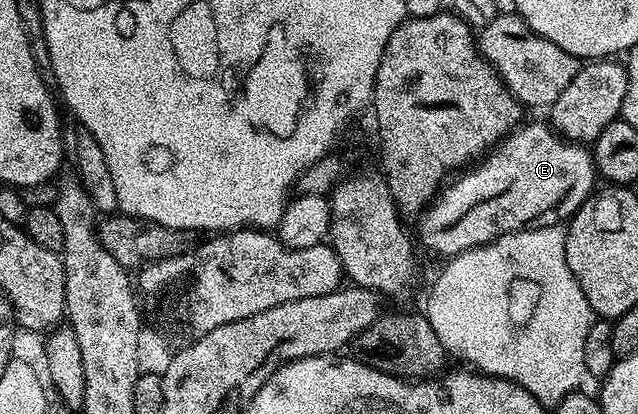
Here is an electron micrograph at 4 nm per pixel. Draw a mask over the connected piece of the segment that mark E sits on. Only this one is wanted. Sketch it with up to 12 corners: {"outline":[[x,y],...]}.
{"outline":[[525,122],[440,189],[422,246],[452,258],[540,221],[588,147]]}

